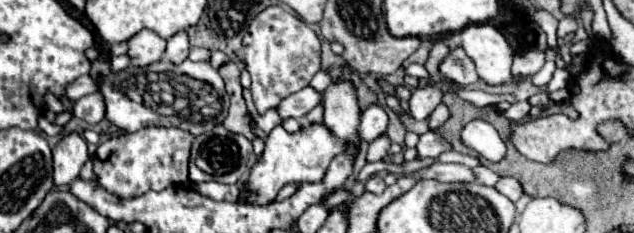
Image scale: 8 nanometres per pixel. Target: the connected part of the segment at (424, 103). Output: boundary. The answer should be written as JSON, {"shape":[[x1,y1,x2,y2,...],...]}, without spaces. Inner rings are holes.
{"shape":[[429,84,425,88,417,88,413,92,413,96,409,98,409,114,415,118,415,120,425,120,437,104,441,104,441,98,443,98,443,90,435,84]]}

